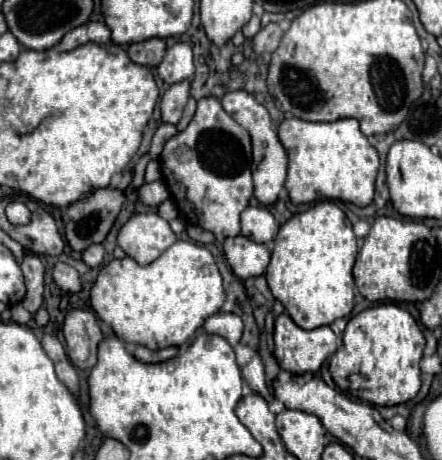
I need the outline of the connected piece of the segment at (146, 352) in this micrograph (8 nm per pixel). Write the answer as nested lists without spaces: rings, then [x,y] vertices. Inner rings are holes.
[[[139,345],[139,347],[135,347],[133,357],[135,357],[137,361],[143,361],[143,363],[163,363],[163,361],[167,361],[167,359],[175,357],[177,353],[179,353],[179,349],[177,349],[177,347],[151,351],[151,349],[147,349],[147,347],[141,347],[141,345]]]

